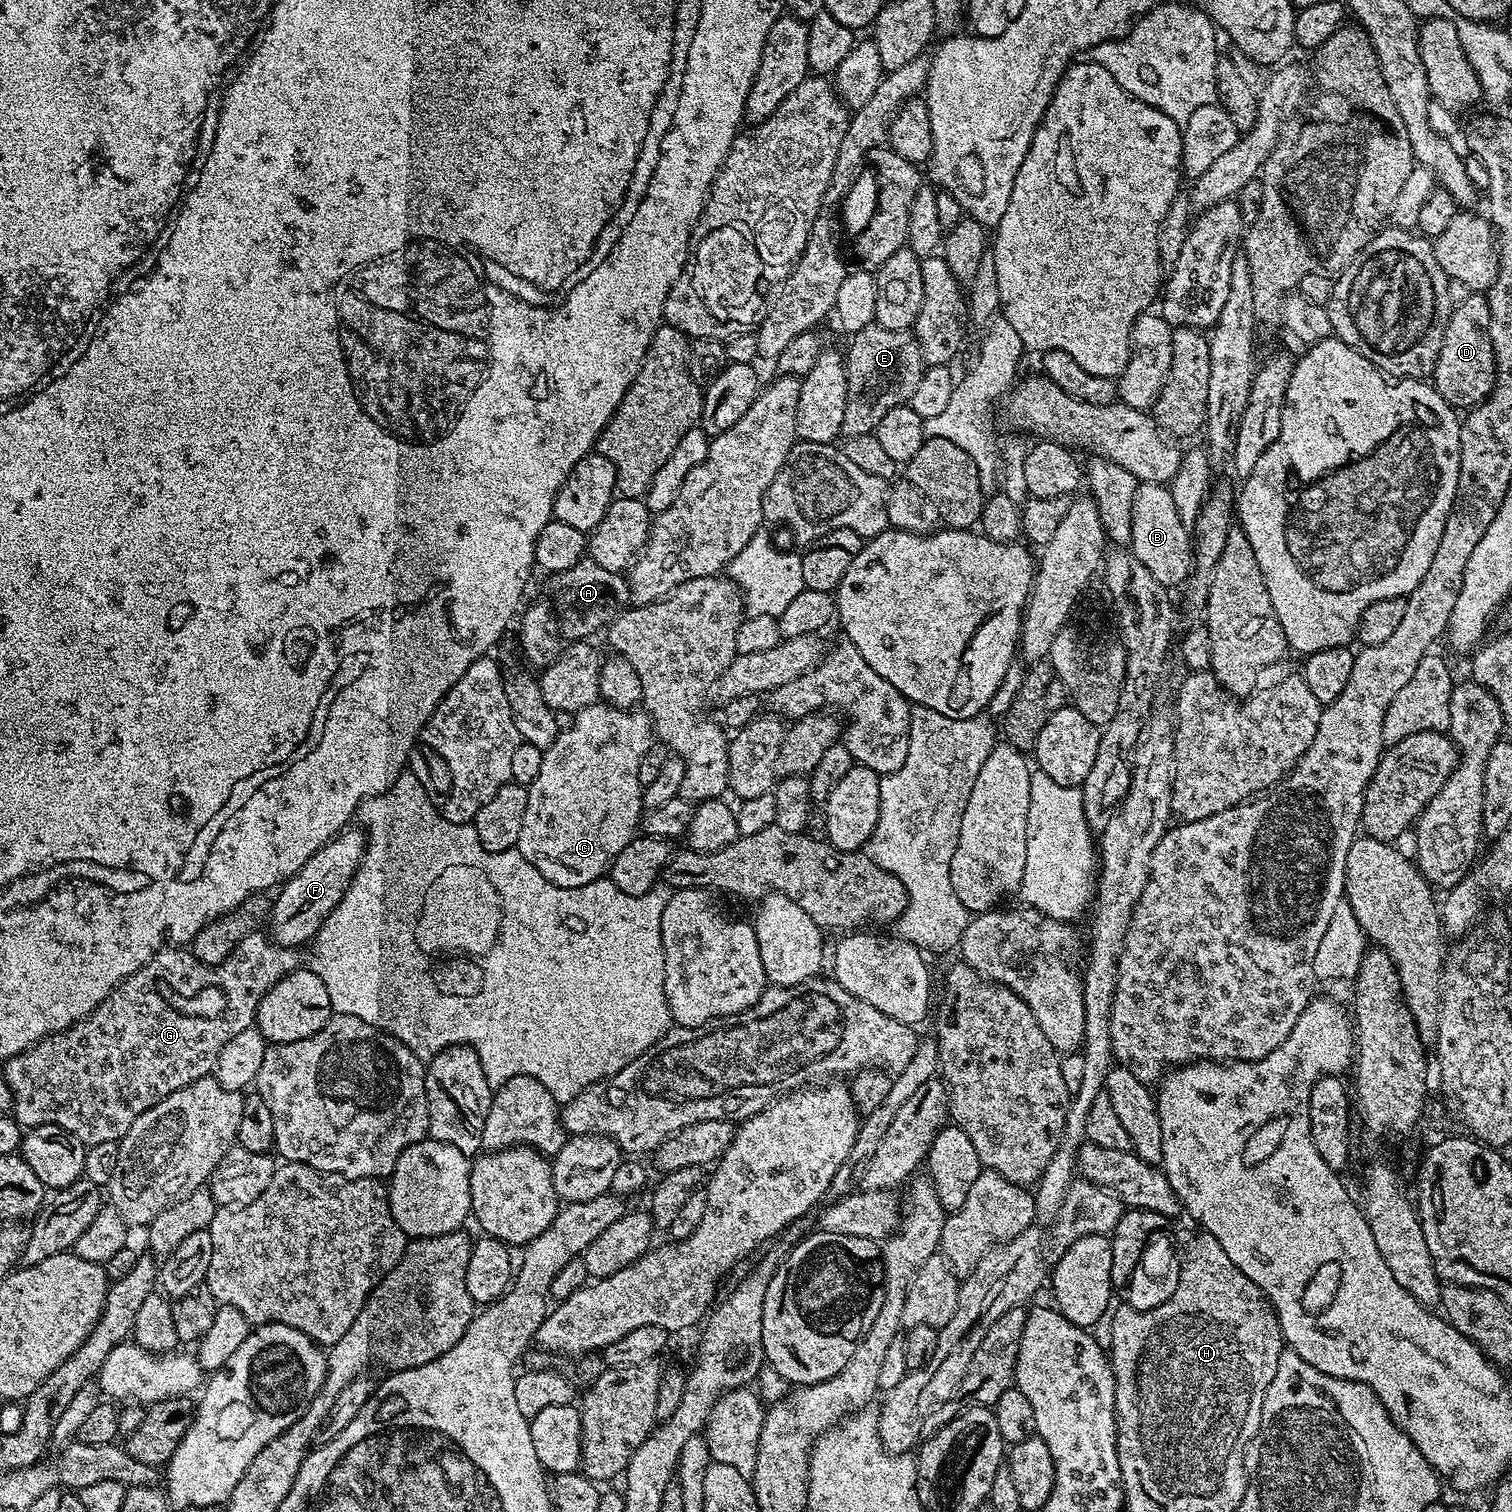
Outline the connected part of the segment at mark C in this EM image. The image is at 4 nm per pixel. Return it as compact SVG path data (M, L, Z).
M597 702L586 706L581 712L575 713L571 717L572 725L565 727L556 735L556 741L549 748L544 749L542 758L542 770L538 778L534 778L532 784L527 785L528 797L526 798L526 818L522 818L522 830L518 834L516 851L542 874L552 884L557 884L563 888L581 888L590 882L601 879L611 869L614 858L629 844L638 834L638 829L642 824L642 813L645 811L644 797L642 795L642 785L638 782L638 762L642 762L642 754L654 742L654 725L647 712L643 710L629 710L626 708L616 708L612 704Z

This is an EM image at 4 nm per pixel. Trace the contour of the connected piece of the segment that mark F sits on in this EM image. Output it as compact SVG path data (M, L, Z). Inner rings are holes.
M348 826L327 840L319 850L308 859L306 866L298 870L290 879L279 885L266 921L266 932L271 943L281 944L287 948L303 949L316 939L316 932L334 906L344 897L348 884L356 869L360 867L360 859L364 857L366 833L359 826Z

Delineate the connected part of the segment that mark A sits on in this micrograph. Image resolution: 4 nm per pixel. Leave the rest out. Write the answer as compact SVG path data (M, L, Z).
M590 558L580 560L578 566L570 566L570 570L555 573L551 580L550 604L558 631L568 642L584 642L592 638L588 636L611 624L630 604L627 579L621 573L605 570Z

